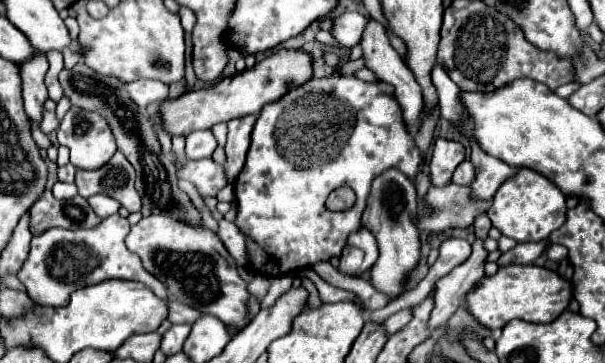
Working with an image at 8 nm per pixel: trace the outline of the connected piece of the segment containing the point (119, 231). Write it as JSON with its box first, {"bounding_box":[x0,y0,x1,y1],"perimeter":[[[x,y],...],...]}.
{"bounding_box":[17,214,167,306],"perimeter":[[[119,214],[103,218],[95,228],[81,230],[65,230],[65,228],[49,228],[47,232],[35,236],[31,240],[31,250],[27,260],[23,262],[17,278],[27,288],[27,294],[33,302],[43,306],[63,306],[69,300],[69,294],[77,288],[91,286],[95,282],[121,278],[141,282],[151,292],[155,292],[161,300],[167,300],[165,286],[151,276],[143,266],[139,256],[131,254],[125,246],[125,236],[129,234],[127,218]]]}

